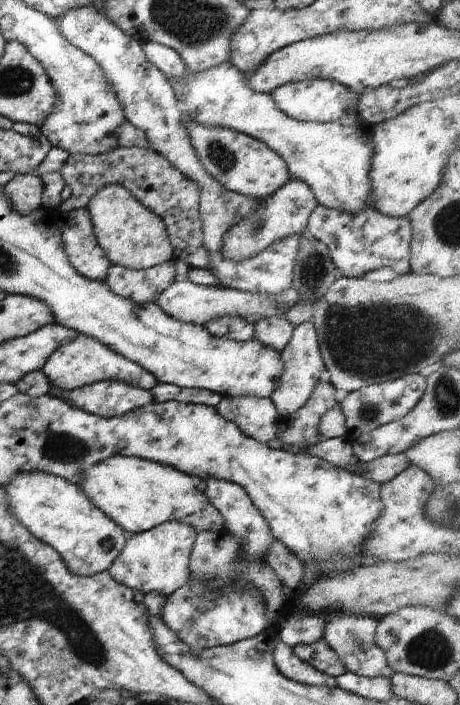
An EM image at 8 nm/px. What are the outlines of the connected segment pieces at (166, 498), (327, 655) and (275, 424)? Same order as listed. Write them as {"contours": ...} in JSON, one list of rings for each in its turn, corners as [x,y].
{"contours":[[[[118,455],[94,464],[90,472],[82,476],[79,486],[96,508],[100,508],[128,534],[140,534],[165,522],[190,524],[197,533],[226,533],[222,514],[210,504],[205,492],[198,490],[199,481],[200,478],[173,466]]],[[[324,639],[318,640],[314,644],[297,644],[292,647],[292,652],[302,662],[310,664],[312,668],[316,668],[324,674],[329,674],[331,677],[336,678],[347,672],[336,652],[326,644]]],[[[222,397],[215,407],[218,414],[234,422],[246,436],[258,442],[268,444],[278,437],[282,415],[278,414],[270,398]]]]}

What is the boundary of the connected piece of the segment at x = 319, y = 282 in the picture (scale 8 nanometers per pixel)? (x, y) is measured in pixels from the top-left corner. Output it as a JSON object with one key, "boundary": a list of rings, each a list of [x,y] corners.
{"boundary":[[[303,234],[300,237],[300,248],[298,248],[298,254],[296,254],[296,264],[294,264],[293,272],[293,287],[300,294],[300,300],[292,308],[281,313],[280,316],[295,327],[302,323],[312,322],[314,304],[324,297],[326,292],[328,292],[328,288],[339,279],[340,272],[331,259],[326,245],[319,240],[309,238],[308,236],[305,237]]]}

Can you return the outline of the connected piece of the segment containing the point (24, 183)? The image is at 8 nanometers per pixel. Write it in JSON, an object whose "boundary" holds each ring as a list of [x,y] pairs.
{"boundary":[[[33,174],[14,176],[3,187],[3,193],[10,200],[11,210],[18,214],[35,213],[35,210],[42,206],[40,198],[44,187],[39,176]]]}

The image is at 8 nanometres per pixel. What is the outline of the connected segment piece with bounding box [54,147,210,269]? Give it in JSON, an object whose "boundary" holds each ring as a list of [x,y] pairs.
{"boundary":[[[116,147],[98,156],[70,154],[60,170],[71,195],[54,210],[56,214],[78,210],[86,206],[98,190],[108,184],[124,186],[140,204],[162,219],[168,240],[173,248],[174,259],[182,260],[189,268],[209,269],[210,256],[204,249],[202,220],[199,212],[199,189],[190,178],[174,168],[162,154],[151,148]]]}

